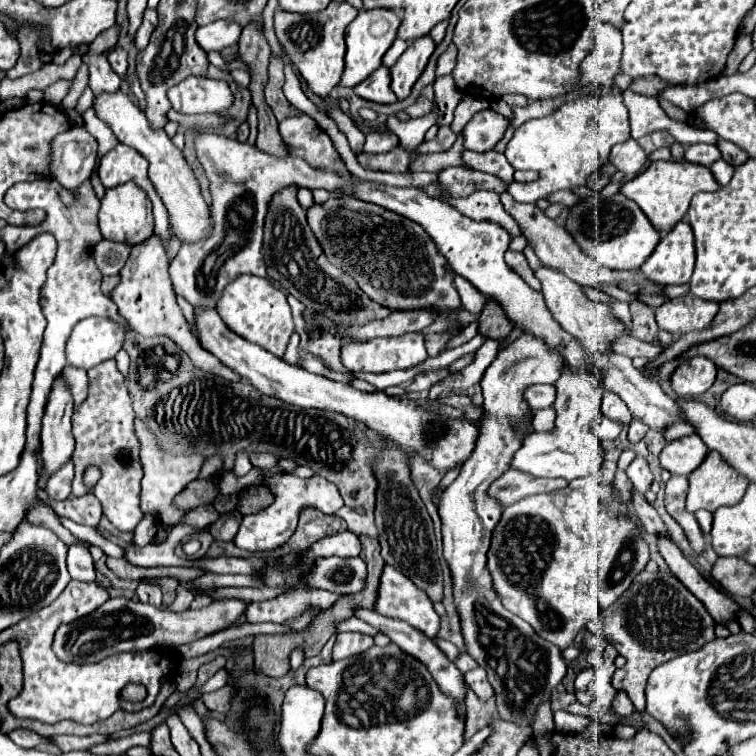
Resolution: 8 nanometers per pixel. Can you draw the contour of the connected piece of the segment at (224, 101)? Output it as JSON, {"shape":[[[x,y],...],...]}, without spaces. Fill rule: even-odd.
{"shape":[[[187,78],[181,84],[175,84],[169,92],[173,110],[181,114],[205,114],[219,112],[231,106],[233,94],[225,80],[211,78]]]}

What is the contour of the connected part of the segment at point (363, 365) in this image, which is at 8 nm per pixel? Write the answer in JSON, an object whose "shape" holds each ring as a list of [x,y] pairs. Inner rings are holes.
{"shape":[[[403,334],[399,338],[377,338],[369,342],[351,342],[343,348],[343,366],[351,372],[391,372],[407,370],[427,358],[423,336]]]}

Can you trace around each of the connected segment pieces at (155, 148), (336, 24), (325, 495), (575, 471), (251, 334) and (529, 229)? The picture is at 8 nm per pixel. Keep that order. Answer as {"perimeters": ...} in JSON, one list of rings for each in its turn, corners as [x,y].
{"perimeters":[[[[121,90],[111,94],[99,94],[93,98],[93,110],[99,120],[103,120],[119,142],[139,150],[149,160],[149,180],[155,186],[157,196],[167,208],[169,214],[169,226],[173,234],[181,240],[181,244],[191,244],[207,238],[211,234],[211,214],[209,204],[201,196],[199,182],[193,174],[193,168],[183,158],[183,152],[171,142],[171,138],[165,134],[163,128],[153,128],[147,120],[145,112],[131,102],[127,94]]],[[[331,2],[323,12],[301,16],[285,10],[275,10],[275,34],[279,44],[283,46],[287,58],[295,64],[301,76],[307,80],[309,88],[319,96],[329,96],[329,92],[337,86],[343,74],[343,58],[345,58],[345,28],[355,20],[359,10],[355,10],[347,2]]],[[[259,452],[259,456],[251,456],[249,460],[251,460],[253,468],[263,472],[263,486],[267,486],[271,490],[271,494],[275,496],[275,502],[257,514],[243,516],[239,532],[233,538],[233,544],[237,548],[249,550],[249,552],[273,550],[273,548],[285,544],[289,540],[289,536],[295,532],[299,514],[303,509],[315,508],[323,514],[335,514],[343,506],[343,498],[341,498],[337,486],[321,476],[315,475],[303,479],[299,476],[293,476],[293,474],[285,474],[279,468],[279,456],[271,456],[265,452]]],[[[571,368],[571,372],[563,372],[555,384],[557,400],[553,408],[559,408],[559,428],[551,432],[533,432],[525,438],[523,446],[513,456],[511,468],[523,470],[541,478],[565,478],[575,480],[581,476],[589,476],[593,470],[599,470],[603,464],[603,446],[597,436],[591,434],[589,424],[601,412],[603,390],[599,386],[599,376],[591,372]]],[[[239,276],[237,280],[233,280],[221,300],[219,300],[219,316],[223,318],[223,322],[237,332],[239,336],[243,336],[245,340],[273,352],[275,356],[283,356],[289,336],[295,330],[293,324],[293,316],[291,316],[291,308],[287,304],[287,298],[281,290],[275,290],[267,278],[255,278],[255,276]]],[[[500,196],[500,201],[505,206],[505,210],[521,224],[523,228],[523,236],[535,246],[535,252],[539,256],[539,260],[549,266],[555,268],[559,272],[563,272],[567,278],[571,278],[577,284],[583,286],[591,286],[595,288],[599,282],[611,282],[617,284],[617,280],[643,280],[643,276],[639,276],[637,272],[617,272],[617,270],[609,270],[599,266],[595,260],[591,260],[589,256],[585,256],[579,246],[575,244],[575,240],[571,240],[569,232],[565,228],[559,228],[553,220],[549,220],[543,210],[539,210],[535,204],[517,204],[511,196]]]]}

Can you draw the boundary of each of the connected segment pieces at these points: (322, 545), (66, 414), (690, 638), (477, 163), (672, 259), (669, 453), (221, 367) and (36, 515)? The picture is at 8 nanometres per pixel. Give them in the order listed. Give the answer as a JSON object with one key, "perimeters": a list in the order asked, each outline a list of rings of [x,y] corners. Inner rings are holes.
{"perimeters":[[[[343,532],[343,534],[335,534],[335,536],[325,536],[323,540],[317,540],[311,546],[315,556],[359,556],[361,544],[359,538],[353,532]]],[[[63,376],[55,378],[51,396],[47,396],[47,412],[41,428],[41,456],[45,460],[45,474],[51,476],[73,454],[75,440],[71,434],[73,400]]],[[[643,572],[627,590],[627,596],[615,604],[615,616],[603,624],[603,634],[611,646],[627,660],[627,664],[613,674],[613,688],[623,690],[637,710],[645,710],[645,682],[659,664],[693,652],[715,638],[715,620],[705,606],[673,576]]],[[[465,150],[463,152],[463,160],[475,168],[475,170],[481,170],[481,172],[487,172],[487,174],[493,174],[497,176],[499,180],[511,184],[513,182],[513,166],[507,162],[507,158],[499,152],[485,152],[485,154],[477,154],[477,152],[471,152],[471,150]]],[[[681,220],[657,244],[655,252],[641,266],[641,272],[655,284],[685,284],[695,268],[695,242],[691,226]]],[[[683,436],[679,440],[669,442],[661,452],[661,466],[671,474],[689,476],[695,468],[699,468],[701,460],[709,454],[705,442],[697,436]]],[[[155,234],[149,240],[133,246],[129,260],[121,268],[121,282],[117,284],[117,288],[111,290],[111,300],[117,304],[119,314],[125,318],[129,328],[133,328],[135,332],[143,336],[165,334],[173,338],[179,344],[179,348],[187,352],[187,356],[197,368],[203,368],[205,372],[211,372],[215,376],[223,376],[225,380],[231,380],[231,382],[241,382],[241,376],[237,372],[233,372],[221,360],[217,360],[211,352],[207,352],[199,344],[199,340],[191,334],[191,328],[175,300],[175,290],[171,288],[171,278],[169,278],[167,268],[169,268],[167,254],[163,250],[161,240]]],[[[43,496],[41,500],[43,500],[43,502],[41,502],[39,506],[31,508],[31,512],[27,514],[27,520],[31,520],[33,524],[39,524],[39,526],[45,526],[45,528],[53,530],[53,532],[59,536],[59,540],[63,540],[67,546],[69,546],[69,544],[75,544],[75,542],[81,542],[81,540],[77,540],[71,532],[67,532],[67,530],[59,524],[55,512],[45,504],[45,496]]]]}

